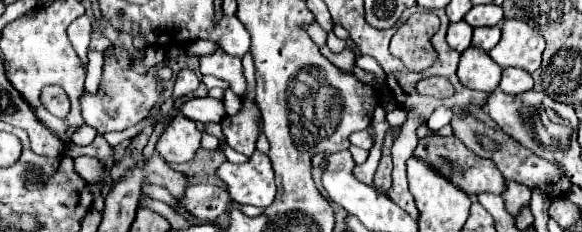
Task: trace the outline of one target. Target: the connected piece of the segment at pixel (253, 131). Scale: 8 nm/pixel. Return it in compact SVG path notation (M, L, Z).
M248 53L244 59L244 77L246 77L246 93L242 95L242 109L238 115L222 121L222 131L226 135L228 145L244 155L252 155L256 151L256 141L260 135L260 109L254 101L254 63Z

